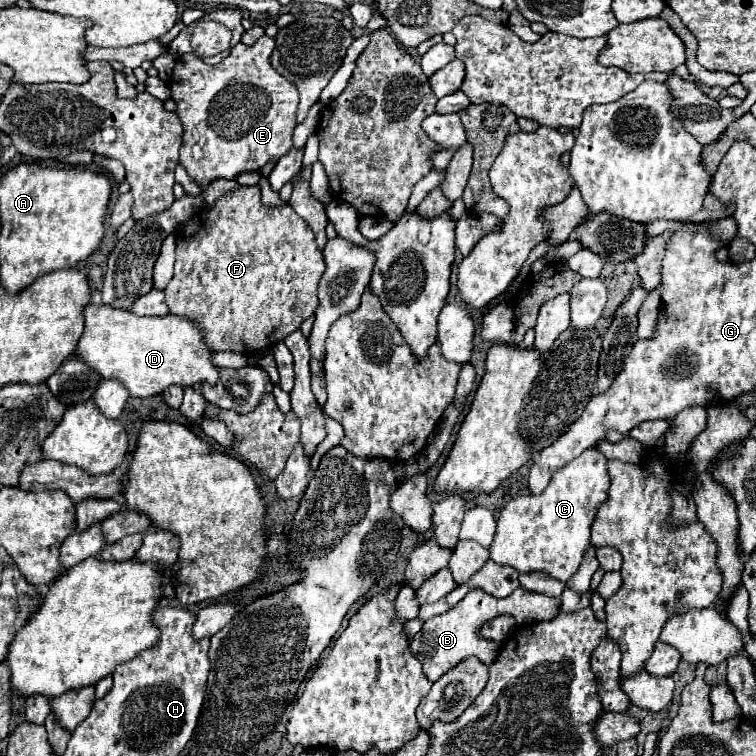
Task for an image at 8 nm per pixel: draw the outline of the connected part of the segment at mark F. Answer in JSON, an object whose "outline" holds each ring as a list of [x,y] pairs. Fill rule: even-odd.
{"outline":[[[240,186],[220,196],[214,206],[196,212],[176,234],[176,270],[164,290],[170,314],[186,316],[202,326],[208,346],[242,354],[264,352],[300,330],[300,324],[316,312],[316,288],[324,274],[322,252],[316,250],[314,232],[288,204],[264,206],[258,186]]]}

